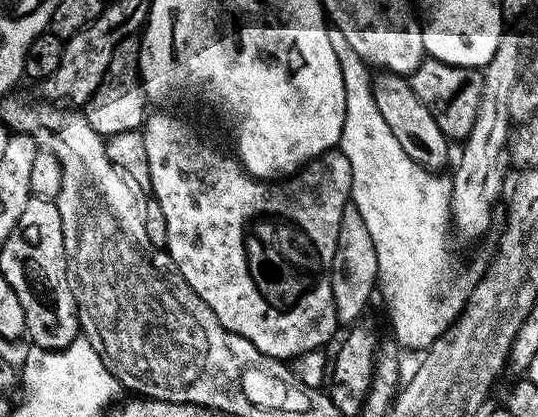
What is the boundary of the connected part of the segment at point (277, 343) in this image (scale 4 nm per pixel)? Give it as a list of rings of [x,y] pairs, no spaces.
[[[154,111],[147,116],[141,130],[144,135],[144,147],[148,154],[148,171],[150,172],[149,192],[154,192],[158,200],[160,219],[166,225],[164,238],[165,252],[174,260],[174,266],[179,275],[208,303],[208,307],[220,319],[220,323],[228,331],[248,339],[252,347],[256,347],[264,355],[275,357],[277,361],[289,362],[306,353],[321,350],[334,337],[334,332],[340,329],[336,315],[336,303],[332,297],[332,283],[330,282],[330,268],[332,255],[336,255],[336,235],[340,235],[340,215],[344,215],[344,207],[351,204],[350,188],[352,187],[352,167],[341,151],[323,153],[321,157],[311,160],[310,164],[301,171],[293,174],[289,179],[279,180],[277,183],[260,181],[238,164],[233,156],[221,153],[214,145],[209,145],[188,122],[182,117],[173,117],[170,111]]]

